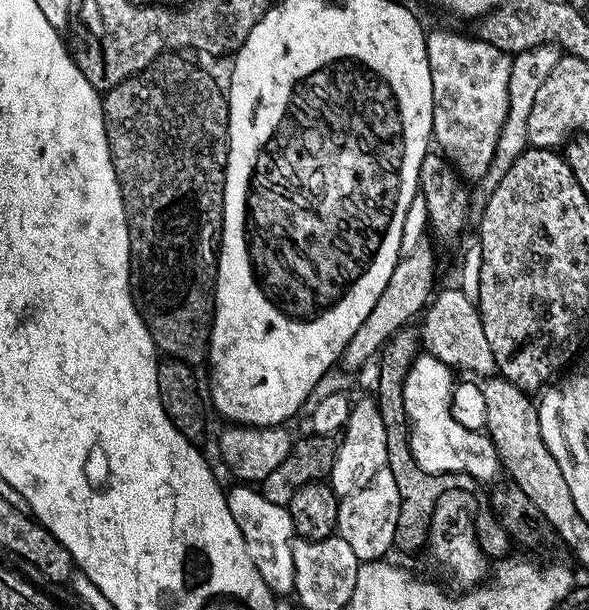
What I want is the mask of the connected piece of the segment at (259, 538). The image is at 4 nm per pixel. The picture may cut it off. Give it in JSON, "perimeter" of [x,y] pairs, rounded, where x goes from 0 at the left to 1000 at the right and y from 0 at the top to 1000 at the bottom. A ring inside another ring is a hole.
{"perimeter":[[[401,792],[396,797],[394,803],[390,800],[385,803],[384,813],[390,844],[397,844],[397,857],[404,857],[404,870],[411,870],[411,884],[418,884],[418,903],[424,903],[424,913],[431,916],[438,939],[445,943],[445,949],[452,949],[452,962],[458,962],[462,972],[494,974],[499,967],[499,903],[496,902],[499,869],[487,833],[472,825],[458,825],[458,818],[447,815],[440,800],[430,798],[426,793]]]}

